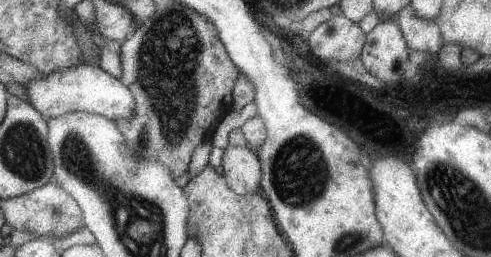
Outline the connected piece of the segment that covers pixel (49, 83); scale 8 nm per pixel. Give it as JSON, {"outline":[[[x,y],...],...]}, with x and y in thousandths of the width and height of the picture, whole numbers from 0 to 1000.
{"outline":[[[163,249],[147,265],[124,268],[114,284],[98,288],[94,307],[77,307],[51,339],[57,385],[102,471],[120,447],[138,447],[151,436],[183,436],[204,444],[240,471],[240,463],[265,463],[277,424],[275,374],[265,342],[248,315],[228,300],[212,265],[187,253]]]}

